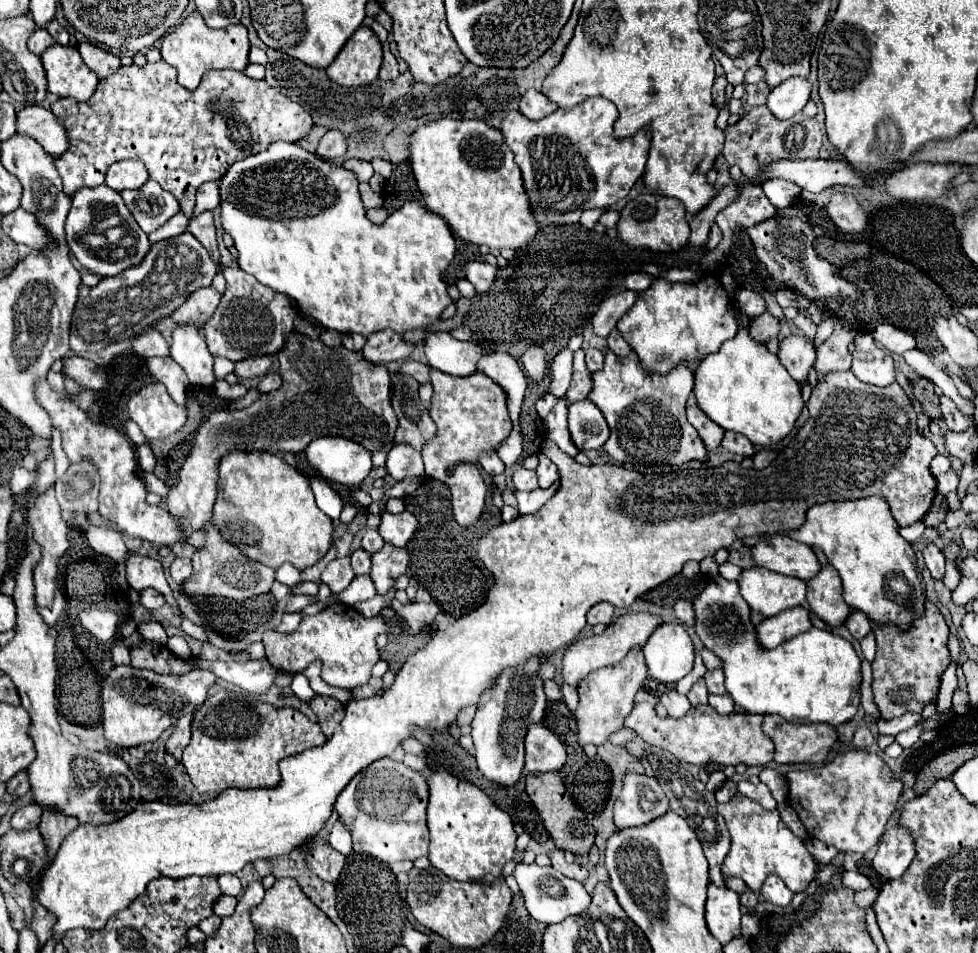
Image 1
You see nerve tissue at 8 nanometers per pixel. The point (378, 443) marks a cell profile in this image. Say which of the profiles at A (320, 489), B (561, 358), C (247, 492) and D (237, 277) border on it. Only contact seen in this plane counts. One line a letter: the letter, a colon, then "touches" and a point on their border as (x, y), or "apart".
A: apart
B: apart
C: touches (216, 471)
D: touches (284, 343)

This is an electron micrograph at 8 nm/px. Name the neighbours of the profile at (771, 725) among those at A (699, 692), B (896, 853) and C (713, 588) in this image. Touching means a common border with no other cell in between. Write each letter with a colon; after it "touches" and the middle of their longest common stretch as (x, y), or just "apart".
A: apart
B: apart
C: touches (799, 722)

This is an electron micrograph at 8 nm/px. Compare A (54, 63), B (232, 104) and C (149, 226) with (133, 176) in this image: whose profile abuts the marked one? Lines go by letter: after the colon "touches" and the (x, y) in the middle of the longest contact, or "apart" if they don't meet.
A: apart
B: touches (126, 159)
C: touches (135, 188)

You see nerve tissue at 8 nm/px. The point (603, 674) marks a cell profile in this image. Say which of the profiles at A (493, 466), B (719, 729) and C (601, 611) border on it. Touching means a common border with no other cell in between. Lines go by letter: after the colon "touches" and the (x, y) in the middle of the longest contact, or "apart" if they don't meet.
A: apart
B: touches (628, 715)
C: apart

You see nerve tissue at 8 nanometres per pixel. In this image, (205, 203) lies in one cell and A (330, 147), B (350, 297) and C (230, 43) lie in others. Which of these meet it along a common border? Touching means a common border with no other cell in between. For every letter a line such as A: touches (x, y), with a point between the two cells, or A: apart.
A: apart
B: touches (218, 192)
C: apart

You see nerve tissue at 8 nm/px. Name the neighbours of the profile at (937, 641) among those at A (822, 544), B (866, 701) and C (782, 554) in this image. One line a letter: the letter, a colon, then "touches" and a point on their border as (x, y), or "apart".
A: touches (910, 623)
B: touches (873, 692)
C: apart

